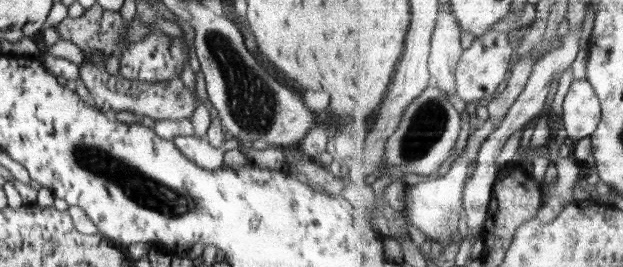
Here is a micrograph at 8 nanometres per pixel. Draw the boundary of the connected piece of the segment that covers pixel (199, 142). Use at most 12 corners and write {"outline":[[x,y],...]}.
{"outline":[[178,136],[174,145],[190,161],[216,171],[224,151],[206,138]]}

